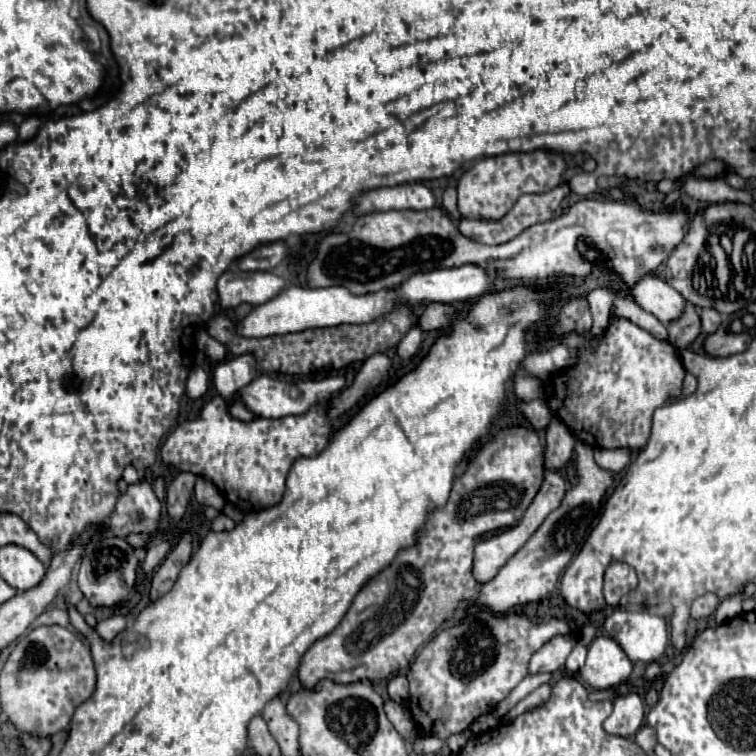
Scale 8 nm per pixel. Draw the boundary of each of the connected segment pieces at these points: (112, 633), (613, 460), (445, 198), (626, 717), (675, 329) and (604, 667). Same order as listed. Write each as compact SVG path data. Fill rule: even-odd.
M112 615L112 617L108 617L108 619L104 619L104 621L100 621L100 623L96 625L96 633L98 633L104 641L112 641L118 633L124 631L124 625L126 625L126 621L124 621L122 615Z
M594 449L596 463L612 473L620 473L630 463L630 449Z
M448 187L442 195L442 203L444 203L444 209L448 211L448 215L454 219L454 221L460 221L462 215L458 211L458 205L456 205L456 189L454 187Z
M620 695L614 699L614 711L604 721L604 729L612 735L632 737L644 721L644 703L638 695Z
M686 303L682 315L668 325L670 343L678 351L682 351L682 349L686 349L698 337L698 333L700 333L700 319L698 319L696 307L692 303Z
M598 635L588 647L588 657L580 669L580 677L592 689L614 689L630 677L632 667L634 663L614 639Z

